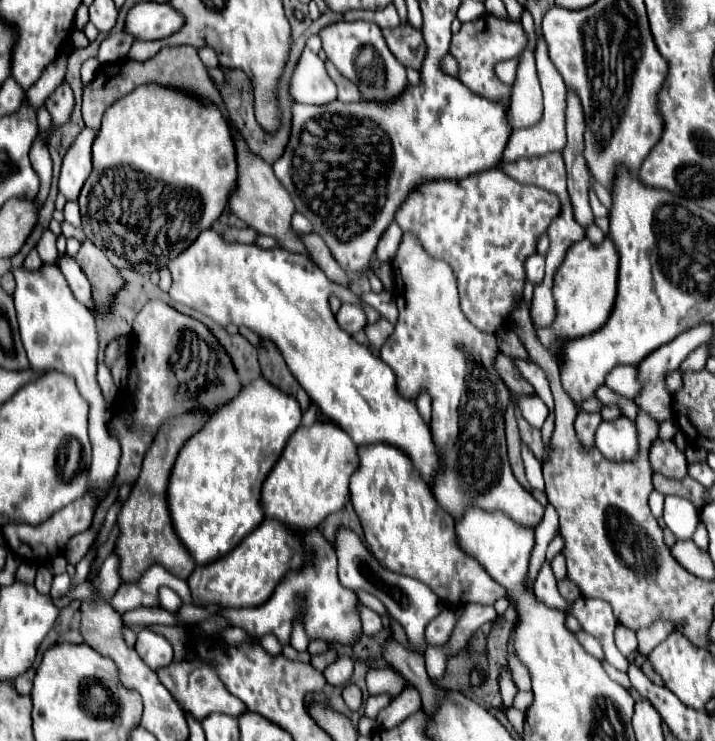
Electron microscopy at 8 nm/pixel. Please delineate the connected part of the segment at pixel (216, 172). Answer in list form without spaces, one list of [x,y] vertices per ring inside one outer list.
[[[153,85],[137,87],[137,91],[131,91],[129,95],[115,101],[103,115],[101,129],[93,143],[93,171],[91,171],[89,179],[85,181],[81,195],[79,195],[83,233],[87,235],[87,239],[91,243],[101,247],[101,251],[107,255],[107,259],[117,269],[131,269],[131,271],[147,273],[147,275],[153,271],[159,271],[159,269],[167,267],[169,261],[173,261],[181,251],[185,251],[197,239],[197,235],[201,231],[205,231],[219,219],[221,211],[227,207],[229,191],[233,189],[233,183],[235,183],[235,175],[237,175],[235,167],[237,167],[235,165],[235,147],[233,147],[229,125],[223,119],[221,111],[217,111],[217,107],[213,107],[213,103],[197,103],[197,99],[185,99],[185,95],[177,95],[177,91],[169,91],[169,87],[153,87]]]

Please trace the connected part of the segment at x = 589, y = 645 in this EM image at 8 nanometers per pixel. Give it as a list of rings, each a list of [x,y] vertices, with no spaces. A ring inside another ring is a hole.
[[[579,631],[579,633],[575,633],[575,637],[577,637],[577,641],[583,645],[583,649],[585,649],[587,653],[591,653],[591,655],[597,657],[597,659],[603,659],[601,643],[599,643],[593,635],[589,635],[589,633],[585,633],[585,631]]]

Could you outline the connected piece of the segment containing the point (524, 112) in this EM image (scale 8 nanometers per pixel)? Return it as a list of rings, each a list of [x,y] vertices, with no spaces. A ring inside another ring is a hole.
[[[525,9],[521,25],[527,29],[529,35],[529,45],[521,53],[519,69],[517,69],[517,79],[513,83],[513,97],[511,97],[511,109],[507,112],[507,119],[512,131],[521,127],[533,127],[535,123],[541,121],[543,117],[543,93],[541,85],[537,79],[535,71],[535,33],[533,33],[533,17]]]

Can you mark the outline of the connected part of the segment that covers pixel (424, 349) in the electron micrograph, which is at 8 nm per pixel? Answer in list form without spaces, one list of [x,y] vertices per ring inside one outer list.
[[[403,235],[399,251],[393,261],[395,273],[395,301],[399,307],[399,321],[393,335],[381,349],[381,359],[393,369],[397,379],[397,389],[405,399],[417,399],[421,391],[427,391],[433,405],[431,435],[437,451],[441,451],[441,471],[433,479],[431,491],[435,501],[453,517],[461,519],[467,505],[485,509],[485,511],[503,511],[523,527],[535,527],[543,519],[543,505],[519,485],[515,479],[505,447],[505,421],[503,413],[509,403],[509,389],[499,379],[493,369],[493,359],[497,355],[495,335],[483,333],[459,307],[457,283],[451,267],[445,261],[429,259],[425,249],[411,235]]]

